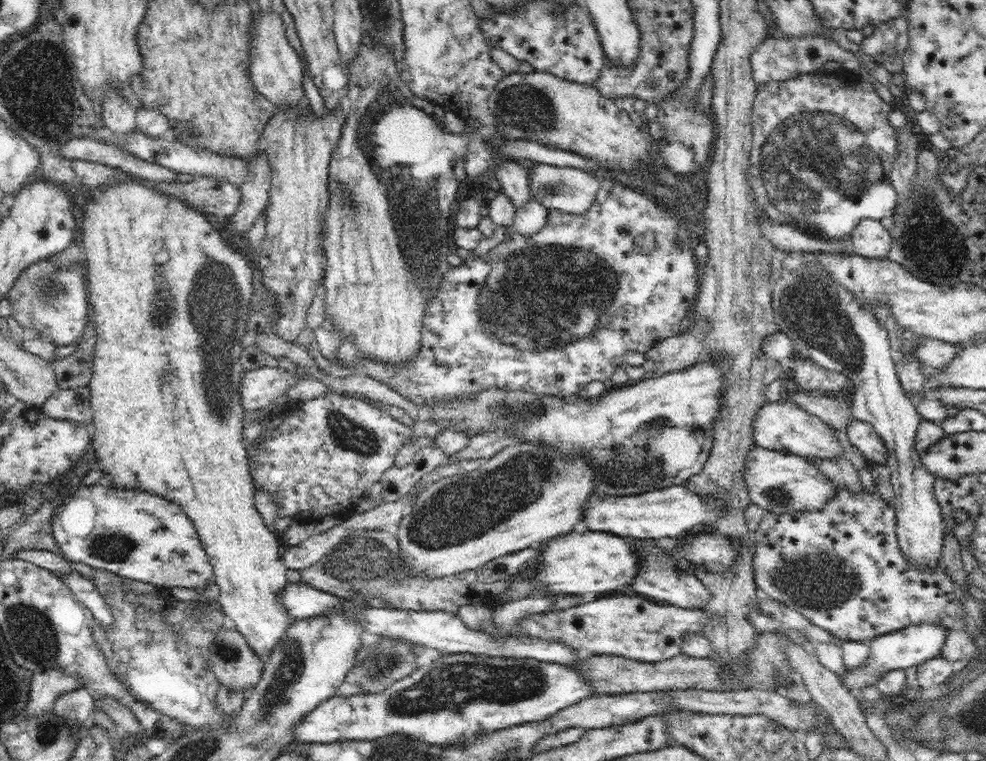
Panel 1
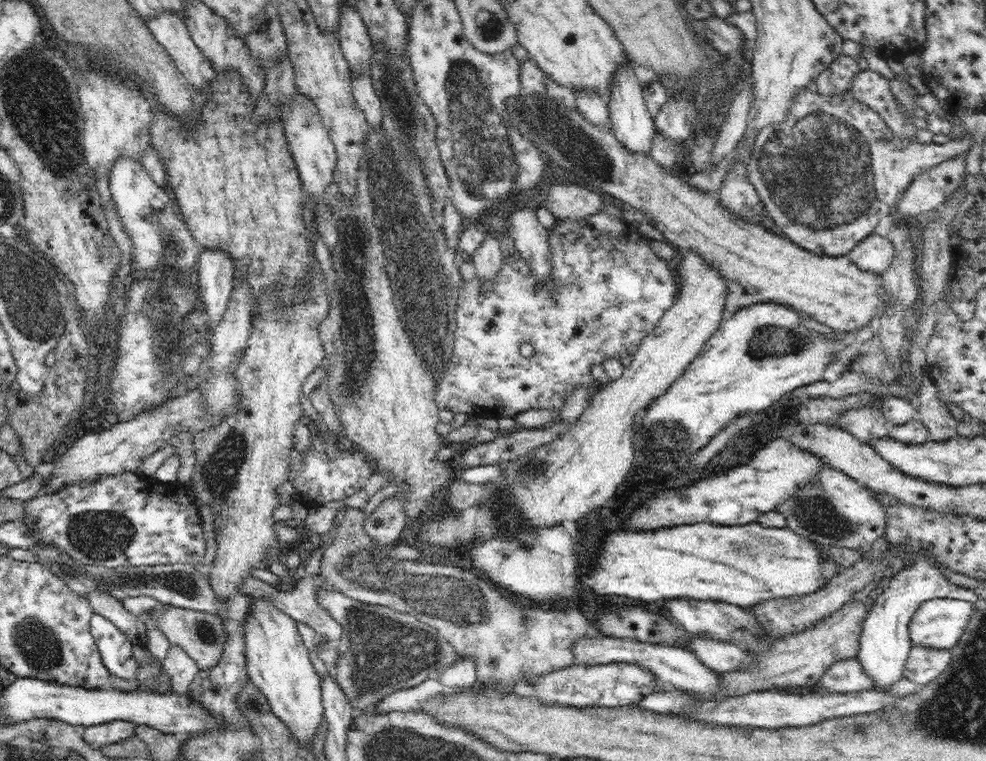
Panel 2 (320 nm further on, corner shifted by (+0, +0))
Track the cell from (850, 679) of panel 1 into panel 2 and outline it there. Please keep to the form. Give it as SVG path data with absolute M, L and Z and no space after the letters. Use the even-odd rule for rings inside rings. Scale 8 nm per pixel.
M938 598L924 602L910 618L908 641L912 648L950 650L968 622L970 601Z

